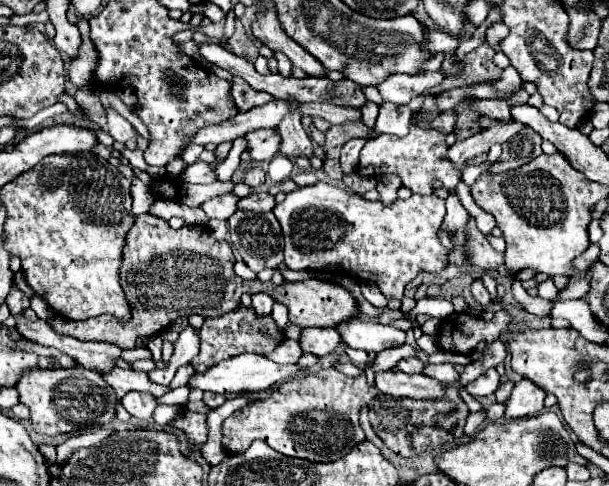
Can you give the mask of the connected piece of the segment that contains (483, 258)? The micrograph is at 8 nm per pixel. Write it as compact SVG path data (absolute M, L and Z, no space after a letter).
M471 218L469 220L469 226L467 226L467 244L469 244L469 254L471 254L471 266L477 268L477 270L497 270L499 266L503 266L503 258L505 254L503 252L495 252L495 248L489 244L489 240L477 230L475 226L475 220Z

